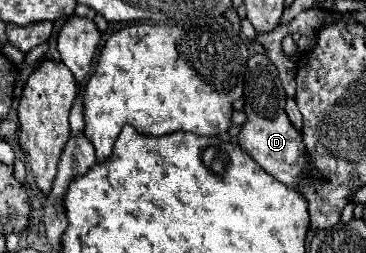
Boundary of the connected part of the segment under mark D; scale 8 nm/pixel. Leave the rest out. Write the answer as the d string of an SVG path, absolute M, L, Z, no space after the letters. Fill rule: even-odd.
M254 53L248 59L248 73L246 73L246 85L244 85L246 123L240 129L238 145L266 173L276 177L280 183L294 187L298 175L308 167L308 163L306 163L306 153L304 153L300 131L292 127L284 111L284 103L286 103L286 91L278 79L276 65L264 53Z

